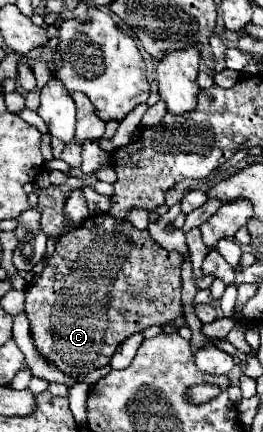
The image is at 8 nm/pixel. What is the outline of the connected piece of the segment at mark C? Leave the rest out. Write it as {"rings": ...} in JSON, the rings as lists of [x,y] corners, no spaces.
{"rings":[[[108,213],[90,215],[76,229],[58,239],[56,251],[44,271],[36,283],[26,289],[24,311],[30,321],[34,345],[62,373],[72,377],[108,365],[118,345],[130,335],[150,325],[172,325],[176,319],[184,317],[180,301],[182,261],[182,253],[162,249],[148,231],[140,231],[128,221],[116,221]]]}

